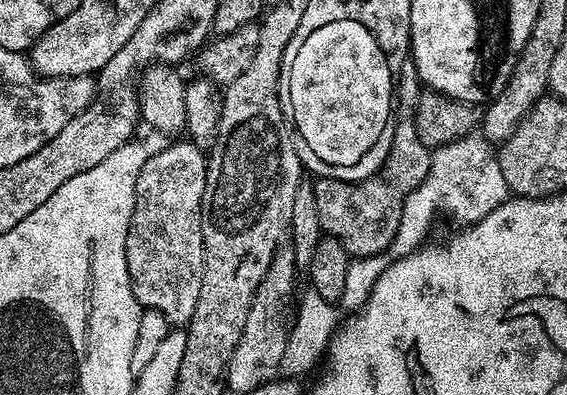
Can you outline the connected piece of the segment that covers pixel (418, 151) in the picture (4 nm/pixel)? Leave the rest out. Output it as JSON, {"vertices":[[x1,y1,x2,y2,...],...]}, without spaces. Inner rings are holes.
{"vertices":[[408,58,396,71,397,108,396,119,392,124,395,140,390,144,390,153,388,151,385,153,377,174,357,182,325,178,313,181,316,209,320,214,323,233,340,241,346,253,352,258,382,252,382,244,390,240,390,232,394,232,394,224,398,224,398,216,404,210,405,199,416,191,428,176,432,152,431,149,418,143,414,117,423,91,424,85,420,74,413,59]]}

